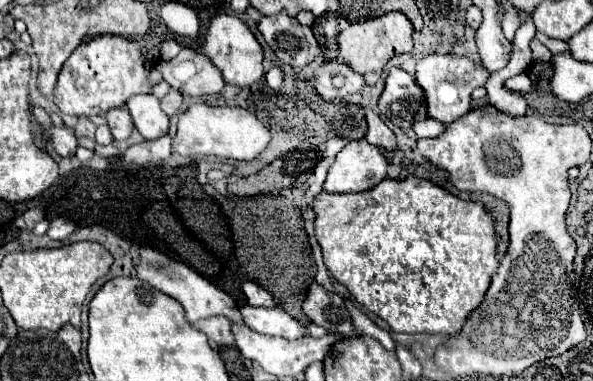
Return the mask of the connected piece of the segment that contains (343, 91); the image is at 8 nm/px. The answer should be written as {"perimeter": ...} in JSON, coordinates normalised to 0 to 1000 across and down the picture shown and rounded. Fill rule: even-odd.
{"perimeter":[[[548,160],[531,189],[528,226],[548,268],[578,273],[585,252],[612,231],[612,205],[585,173],[572,168],[572,160]]]}

